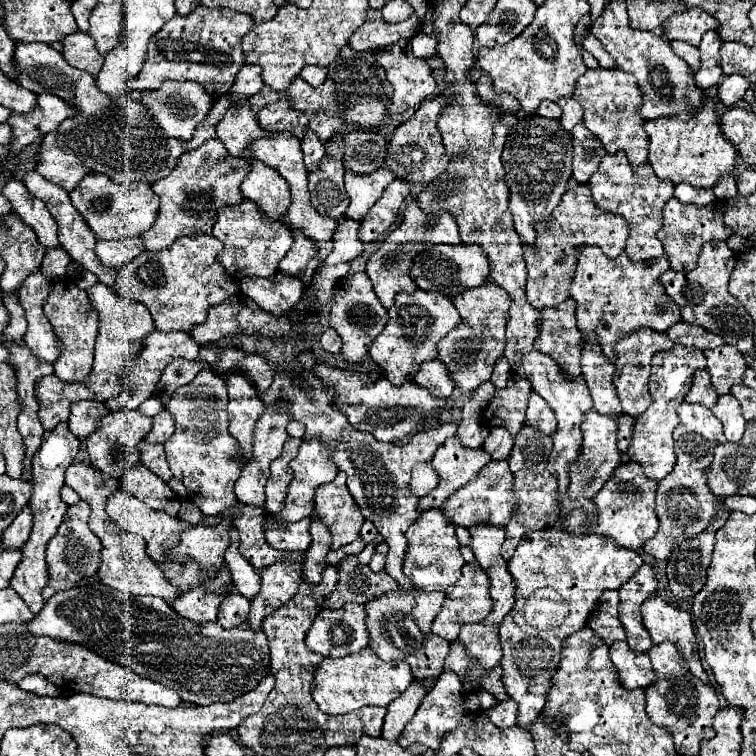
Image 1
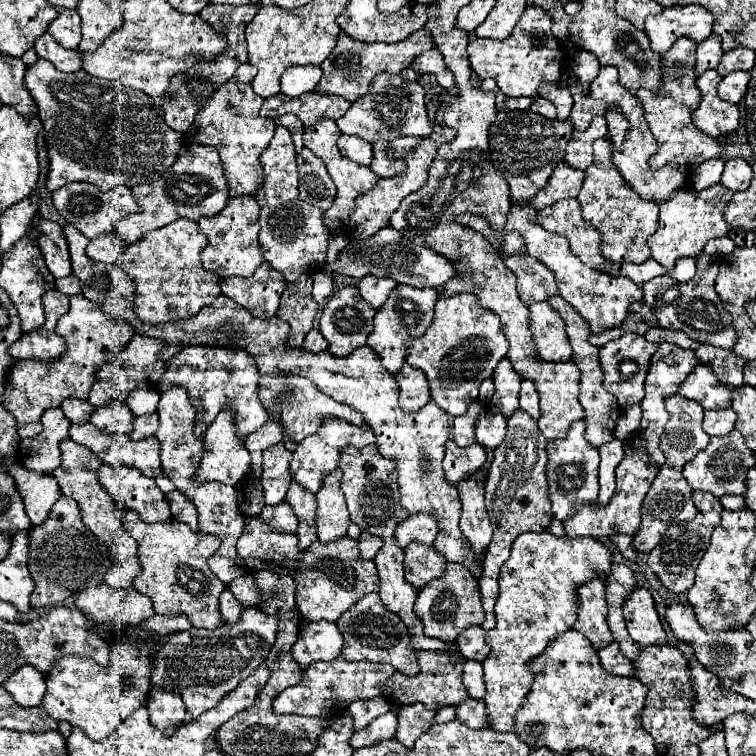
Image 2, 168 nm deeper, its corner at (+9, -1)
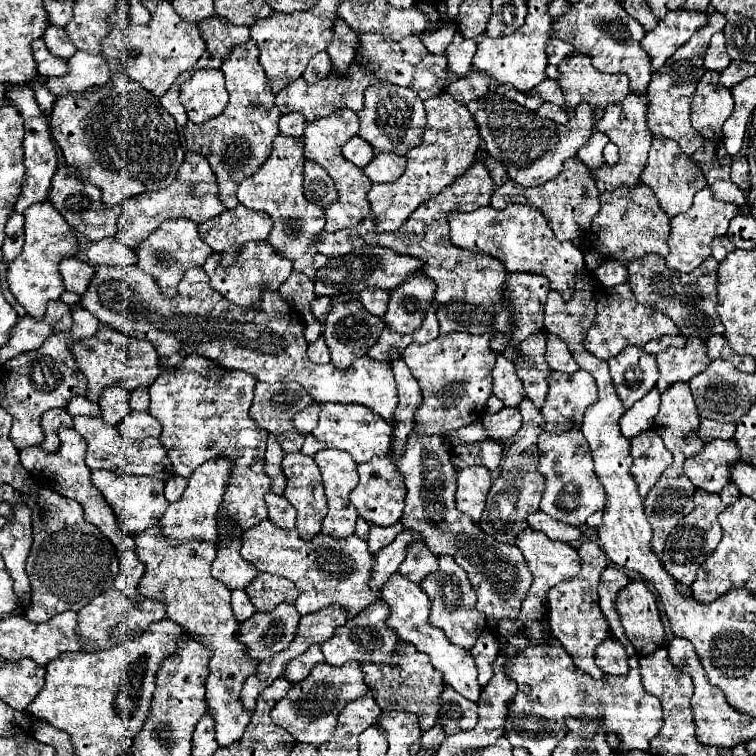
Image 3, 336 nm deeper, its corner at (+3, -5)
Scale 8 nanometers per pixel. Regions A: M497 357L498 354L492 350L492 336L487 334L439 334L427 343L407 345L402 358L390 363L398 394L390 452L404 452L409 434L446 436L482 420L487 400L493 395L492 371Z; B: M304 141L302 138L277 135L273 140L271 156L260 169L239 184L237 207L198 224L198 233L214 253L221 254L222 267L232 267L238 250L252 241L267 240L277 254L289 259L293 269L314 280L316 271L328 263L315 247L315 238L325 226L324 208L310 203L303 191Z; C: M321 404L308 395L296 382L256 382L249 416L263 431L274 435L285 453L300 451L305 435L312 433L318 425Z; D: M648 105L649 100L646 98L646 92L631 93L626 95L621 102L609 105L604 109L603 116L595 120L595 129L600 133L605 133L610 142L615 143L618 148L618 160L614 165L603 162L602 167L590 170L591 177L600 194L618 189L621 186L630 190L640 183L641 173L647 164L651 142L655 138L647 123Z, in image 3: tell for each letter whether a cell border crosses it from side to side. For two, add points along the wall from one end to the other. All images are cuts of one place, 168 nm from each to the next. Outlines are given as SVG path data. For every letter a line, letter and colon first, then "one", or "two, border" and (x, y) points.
A: two, border (402, 357), (418, 382), (421, 396), (413, 415), (412, 433)
B: two, border (239, 204), (264, 212), (268, 216), (272, 227), (266, 239)
C: two, border (314, 400), (292, 417), (292, 424), (304, 436)
D: one

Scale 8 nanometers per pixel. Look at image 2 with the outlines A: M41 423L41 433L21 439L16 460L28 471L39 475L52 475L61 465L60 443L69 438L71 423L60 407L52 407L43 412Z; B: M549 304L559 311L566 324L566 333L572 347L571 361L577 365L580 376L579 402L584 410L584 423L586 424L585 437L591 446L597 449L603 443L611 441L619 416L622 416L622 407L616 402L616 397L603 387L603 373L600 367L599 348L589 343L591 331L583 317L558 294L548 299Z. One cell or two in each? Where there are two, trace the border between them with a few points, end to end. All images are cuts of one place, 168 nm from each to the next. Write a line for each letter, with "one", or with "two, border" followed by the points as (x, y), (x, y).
A: one
B: one

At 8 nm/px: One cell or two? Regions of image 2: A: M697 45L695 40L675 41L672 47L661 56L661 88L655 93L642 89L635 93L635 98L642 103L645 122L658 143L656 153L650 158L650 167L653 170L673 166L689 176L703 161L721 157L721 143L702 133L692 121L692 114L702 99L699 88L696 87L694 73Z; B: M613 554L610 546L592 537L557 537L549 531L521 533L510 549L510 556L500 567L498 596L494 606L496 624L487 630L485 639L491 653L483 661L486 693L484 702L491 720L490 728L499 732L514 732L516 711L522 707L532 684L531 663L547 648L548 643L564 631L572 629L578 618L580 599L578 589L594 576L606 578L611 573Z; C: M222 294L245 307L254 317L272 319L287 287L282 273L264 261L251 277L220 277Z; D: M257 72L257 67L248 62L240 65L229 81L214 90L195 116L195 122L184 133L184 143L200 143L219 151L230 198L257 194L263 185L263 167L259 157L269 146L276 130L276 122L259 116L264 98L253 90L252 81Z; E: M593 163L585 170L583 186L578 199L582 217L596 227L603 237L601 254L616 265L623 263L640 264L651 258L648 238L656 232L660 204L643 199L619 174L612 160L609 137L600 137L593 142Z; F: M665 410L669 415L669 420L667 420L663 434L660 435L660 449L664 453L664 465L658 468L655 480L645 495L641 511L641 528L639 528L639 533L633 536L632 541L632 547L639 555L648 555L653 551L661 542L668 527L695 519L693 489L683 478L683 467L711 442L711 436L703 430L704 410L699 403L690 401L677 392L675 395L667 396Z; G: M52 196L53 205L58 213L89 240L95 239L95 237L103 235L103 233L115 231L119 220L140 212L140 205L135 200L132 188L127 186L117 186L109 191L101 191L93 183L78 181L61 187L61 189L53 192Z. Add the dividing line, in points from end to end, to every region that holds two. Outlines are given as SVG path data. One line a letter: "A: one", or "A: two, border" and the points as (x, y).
A: one
B: one
C: one
D: one
E: one
F: one
G: one

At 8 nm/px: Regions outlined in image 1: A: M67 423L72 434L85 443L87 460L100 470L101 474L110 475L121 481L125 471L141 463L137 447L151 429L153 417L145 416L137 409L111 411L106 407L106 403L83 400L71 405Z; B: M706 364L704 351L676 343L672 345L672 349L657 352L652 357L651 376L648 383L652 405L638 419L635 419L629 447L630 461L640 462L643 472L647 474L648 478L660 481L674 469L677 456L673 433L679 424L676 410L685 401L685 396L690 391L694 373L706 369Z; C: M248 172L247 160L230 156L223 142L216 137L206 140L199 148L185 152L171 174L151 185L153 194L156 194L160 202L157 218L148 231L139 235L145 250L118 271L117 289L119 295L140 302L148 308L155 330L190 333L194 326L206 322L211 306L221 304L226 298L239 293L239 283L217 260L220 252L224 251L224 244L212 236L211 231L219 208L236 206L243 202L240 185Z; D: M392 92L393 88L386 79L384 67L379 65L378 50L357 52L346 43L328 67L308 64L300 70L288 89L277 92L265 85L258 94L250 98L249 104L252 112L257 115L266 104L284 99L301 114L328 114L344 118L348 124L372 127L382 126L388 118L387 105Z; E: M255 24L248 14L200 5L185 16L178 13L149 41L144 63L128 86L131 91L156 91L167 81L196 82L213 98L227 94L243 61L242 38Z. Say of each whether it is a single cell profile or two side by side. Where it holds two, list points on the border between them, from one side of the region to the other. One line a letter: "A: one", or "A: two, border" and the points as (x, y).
A: two, border (111, 411), (108, 411), (99, 420), (95, 429), (83, 440)
B: one
C: two, border (211, 233), (180, 235), (164, 249), (145, 250)
D: two, border (327, 67), (325, 79), (320, 85), (315, 87), (298, 77)
E: one

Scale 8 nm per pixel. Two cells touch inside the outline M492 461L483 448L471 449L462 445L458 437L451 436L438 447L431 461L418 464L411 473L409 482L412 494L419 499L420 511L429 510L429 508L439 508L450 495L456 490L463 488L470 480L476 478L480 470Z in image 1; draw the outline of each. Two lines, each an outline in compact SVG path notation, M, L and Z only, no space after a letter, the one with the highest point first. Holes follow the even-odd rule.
M455 435L448 438L431 459L434 470L439 474L440 483L429 496L419 499L420 511L440 509L440 505L450 495L476 478L480 470L491 461L492 457L483 448L466 448Z
M429 461L416 466L411 473L409 486L412 494L420 499L429 496L432 490L436 489L438 483L440 483L439 474L434 470L431 461Z

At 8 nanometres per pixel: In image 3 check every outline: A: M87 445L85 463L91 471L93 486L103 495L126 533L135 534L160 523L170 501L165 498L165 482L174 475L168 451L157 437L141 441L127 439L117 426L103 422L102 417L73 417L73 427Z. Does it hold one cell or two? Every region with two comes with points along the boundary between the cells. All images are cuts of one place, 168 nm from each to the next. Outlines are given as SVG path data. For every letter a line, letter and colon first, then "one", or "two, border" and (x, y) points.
A: two, border (92, 470), (105, 468), (122, 474), (155, 476), (164, 482)

